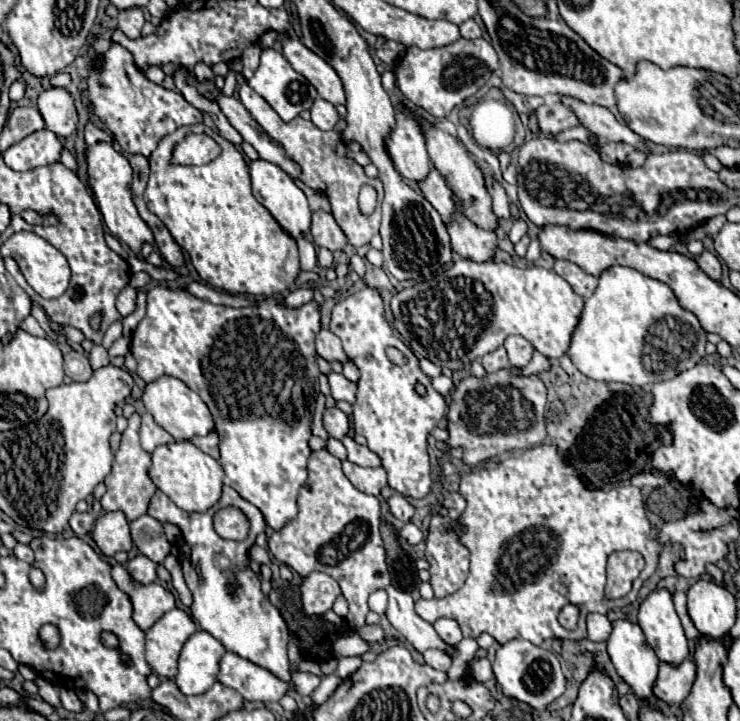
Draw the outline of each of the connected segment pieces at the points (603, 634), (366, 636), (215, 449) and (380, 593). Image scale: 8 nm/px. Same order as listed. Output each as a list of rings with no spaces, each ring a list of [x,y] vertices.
[[[587,614],[587,636],[593,642],[603,642],[609,638],[611,632],[611,622],[603,614]]]
[[[365,625],[358,631],[361,638],[367,642],[379,642],[385,636],[385,630],[379,625]]]
[[[211,432],[209,436],[193,436],[191,442],[197,444],[197,448],[201,448],[205,454],[213,456],[215,460],[219,458],[219,438],[215,432]]]
[[[377,590],[369,596],[369,608],[377,614],[385,614],[387,608],[387,592],[385,590]]]

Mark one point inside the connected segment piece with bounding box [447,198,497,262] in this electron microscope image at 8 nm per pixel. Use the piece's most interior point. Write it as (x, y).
(471, 242)

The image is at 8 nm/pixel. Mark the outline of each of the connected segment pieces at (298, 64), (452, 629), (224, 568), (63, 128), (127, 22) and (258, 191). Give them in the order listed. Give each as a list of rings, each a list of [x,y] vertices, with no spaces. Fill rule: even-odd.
[[[287,38],[283,42],[283,54],[289,64],[317,88],[321,98],[331,104],[345,104],[345,90],[337,72],[323,58],[311,52],[301,40]]]
[[[439,618],[435,624],[433,624],[435,632],[441,636],[441,640],[445,640],[445,644],[457,644],[461,642],[461,630],[459,630],[459,624],[451,618]]]
[[[225,486],[221,500],[209,508],[205,514],[185,512],[177,508],[163,492],[155,492],[151,498],[149,510],[153,518],[159,522],[171,522],[181,528],[181,566],[185,574],[185,582],[193,594],[191,616],[193,620],[213,634],[227,650],[271,670],[275,676],[289,680],[289,658],[287,658],[287,642],[289,632],[287,624],[281,618],[279,610],[269,602],[269,598],[261,592],[261,582],[255,572],[249,568],[249,548],[255,544],[259,532],[265,530],[263,514],[257,506],[243,500],[233,488]],[[221,508],[239,508],[243,516],[249,520],[249,536],[245,540],[225,540],[213,528],[213,516]]]
[[[51,86],[39,94],[37,106],[45,120],[45,126],[53,130],[57,136],[65,138],[75,132],[77,110],[75,110],[75,98],[69,90]]]
[[[141,8],[121,10],[117,20],[119,20],[119,30],[123,30],[129,38],[141,38],[141,28],[145,24]]]
[[[257,158],[249,162],[249,174],[251,174],[251,188],[253,188],[255,200],[261,202],[273,214],[273,218],[283,226],[285,232],[289,232],[293,238],[297,238],[303,232],[309,232],[311,208],[307,204],[307,198],[279,166]]]

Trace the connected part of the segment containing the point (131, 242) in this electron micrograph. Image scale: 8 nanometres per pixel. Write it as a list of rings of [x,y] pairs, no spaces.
[[[97,142],[95,146],[87,148],[87,172],[91,178],[91,188],[97,198],[97,206],[103,214],[103,220],[105,220],[109,232],[115,238],[119,238],[121,242],[125,242],[135,254],[141,252],[141,246],[145,242],[155,244],[151,228],[141,220],[141,216],[137,214],[137,208],[133,204],[131,166],[129,166],[127,158],[121,152],[117,152],[109,142]]]

